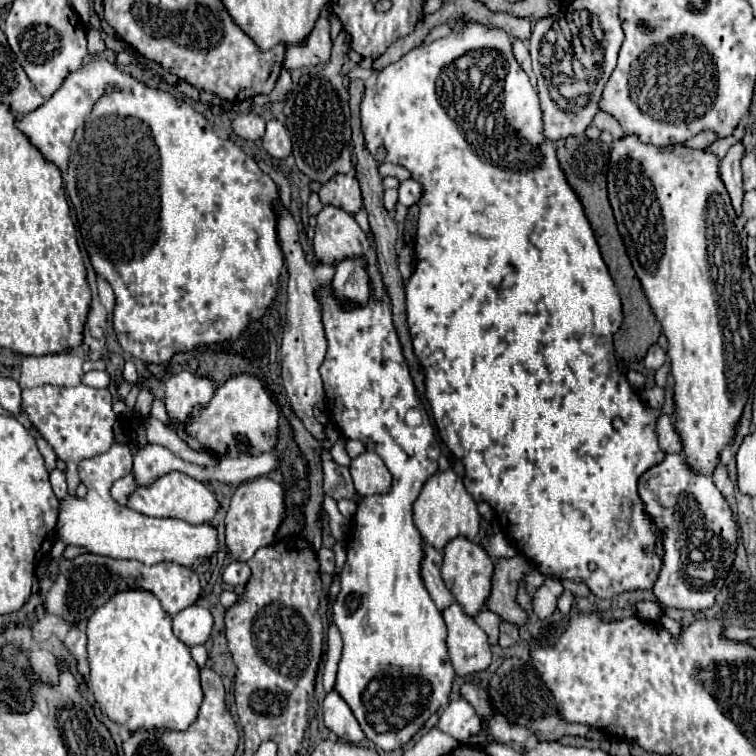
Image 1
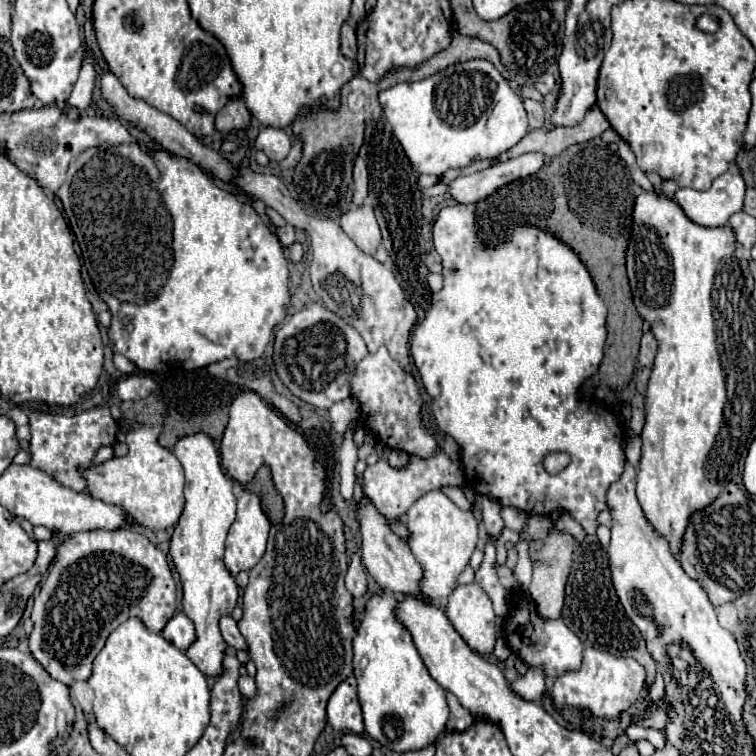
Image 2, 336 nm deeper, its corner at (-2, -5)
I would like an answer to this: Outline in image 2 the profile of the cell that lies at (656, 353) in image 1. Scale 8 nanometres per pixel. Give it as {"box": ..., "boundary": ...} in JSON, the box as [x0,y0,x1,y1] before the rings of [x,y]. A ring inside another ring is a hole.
{"box":[638,331,658,367],"boundary":[[[646,331],[646,333],[642,335],[642,341],[640,341],[640,355],[638,355],[638,361],[640,361],[642,367],[652,367],[654,357],[656,357],[656,349],[658,349],[656,337],[652,335],[652,331]]]}

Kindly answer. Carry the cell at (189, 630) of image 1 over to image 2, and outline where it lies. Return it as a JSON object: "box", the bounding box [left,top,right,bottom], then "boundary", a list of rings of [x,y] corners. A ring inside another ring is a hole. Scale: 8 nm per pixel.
{"box":[162,613,196,649],"boundary":[[[176,613],[166,627],[162,629],[162,637],[166,641],[170,641],[172,645],[176,645],[178,649],[188,649],[192,645],[192,641],[196,639],[196,631],[194,631],[194,623],[184,615],[184,613]]]}

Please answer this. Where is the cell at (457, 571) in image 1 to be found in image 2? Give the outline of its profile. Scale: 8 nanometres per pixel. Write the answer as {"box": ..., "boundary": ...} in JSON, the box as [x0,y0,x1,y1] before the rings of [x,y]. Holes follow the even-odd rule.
{"box":[446,585,496,659],"boundary":[[[458,585],[448,597],[446,617],[472,651],[480,653],[484,659],[492,655],[496,643],[496,615],[492,601],[480,585]]]}

